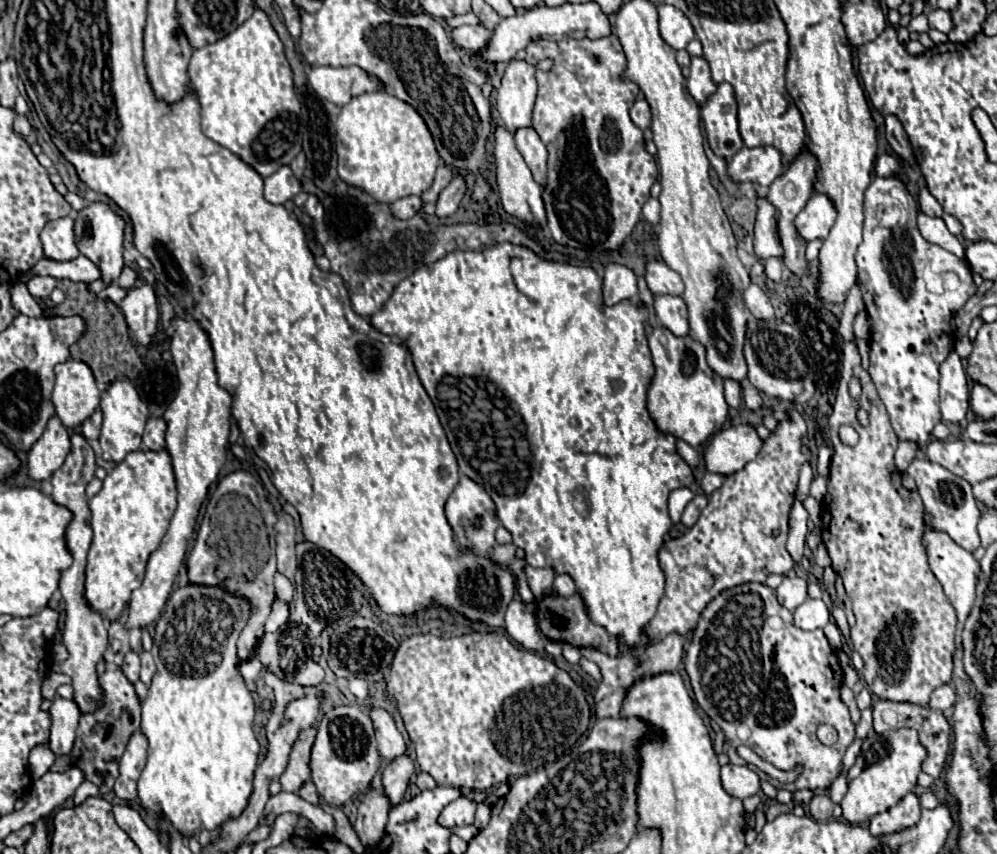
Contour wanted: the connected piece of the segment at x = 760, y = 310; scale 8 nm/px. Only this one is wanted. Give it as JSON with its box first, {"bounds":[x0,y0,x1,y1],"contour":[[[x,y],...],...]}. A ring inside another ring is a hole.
{"bounds":[744,283,774,321],"contour":[[[752,283],[752,285],[744,291],[744,303],[746,303],[746,307],[750,309],[750,313],[752,313],[756,319],[764,319],[764,321],[774,319],[774,307],[772,307],[768,295],[766,295],[758,285]]]}

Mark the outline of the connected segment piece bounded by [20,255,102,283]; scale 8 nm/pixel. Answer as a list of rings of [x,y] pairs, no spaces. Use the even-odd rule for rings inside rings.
[[[80,255],[68,263],[40,259],[40,263],[36,263],[36,267],[32,267],[32,271],[28,271],[28,275],[20,275],[20,279],[26,281],[34,275],[50,275],[54,279],[70,279],[70,281],[82,281],[82,283],[92,283],[96,279],[102,279],[100,269],[84,255]]]

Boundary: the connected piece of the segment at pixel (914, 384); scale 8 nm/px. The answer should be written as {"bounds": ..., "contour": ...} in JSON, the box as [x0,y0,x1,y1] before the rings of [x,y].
{"bounds":[856,177,976,447],"contour":[[[874,177],[866,189],[866,221],[864,221],[864,241],[856,251],[858,265],[858,287],[864,297],[866,311],[872,321],[870,337],[870,377],[878,389],[878,395],[890,415],[890,423],[900,441],[912,441],[918,447],[926,447],[930,433],[936,423],[940,423],[940,399],[938,399],[938,379],[940,365],[946,361],[954,347],[952,317],[956,309],[976,293],[976,285],[968,267],[950,251],[928,243],[916,225],[918,203],[908,193],[900,179]]]}

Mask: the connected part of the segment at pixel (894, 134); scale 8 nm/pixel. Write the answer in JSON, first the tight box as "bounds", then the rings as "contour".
{"bounds":[886,115,914,163],"contour":[[[886,115],[886,139],[888,139],[890,147],[898,153],[898,157],[902,157],[908,163],[914,161],[908,137],[904,135],[904,127],[896,115]]]}

